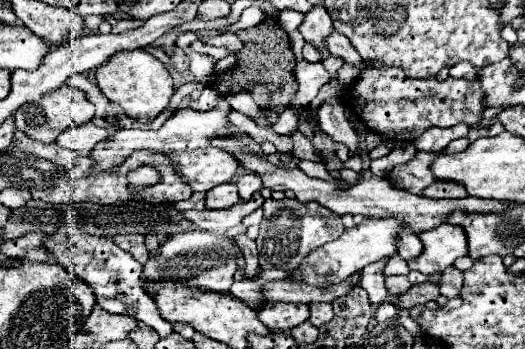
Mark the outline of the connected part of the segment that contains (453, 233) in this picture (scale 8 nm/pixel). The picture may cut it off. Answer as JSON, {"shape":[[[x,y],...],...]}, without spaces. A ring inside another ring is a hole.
{"shape":[[[440,224],[438,228],[420,232],[418,236],[424,244],[424,252],[416,260],[408,260],[408,266],[426,276],[444,272],[456,258],[468,254],[468,238],[462,226]]]}

